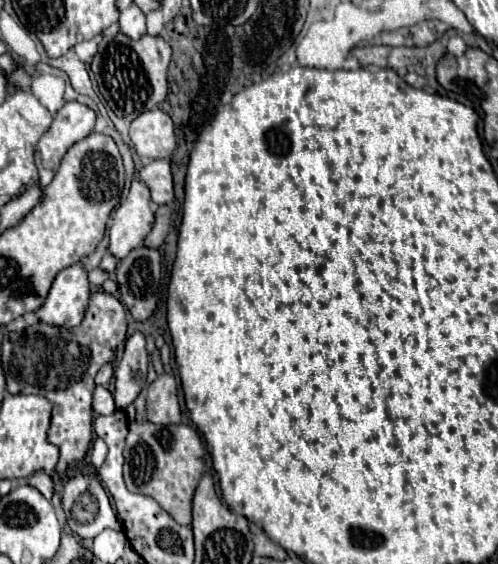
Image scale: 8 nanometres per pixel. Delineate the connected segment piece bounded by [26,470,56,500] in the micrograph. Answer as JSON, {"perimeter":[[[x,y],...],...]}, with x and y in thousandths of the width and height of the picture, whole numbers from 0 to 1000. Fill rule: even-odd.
{"perimeter":[[[68,837],[64,844],[56,844],[52,848],[52,858],[60,858],[60,862],[68,862],[72,869],[80,869],[96,887],[104,887],[104,879],[108,879],[108,865],[112,865],[112,858],[108,858],[108,848],[100,844],[100,840],[92,840],[92,837]]]}

